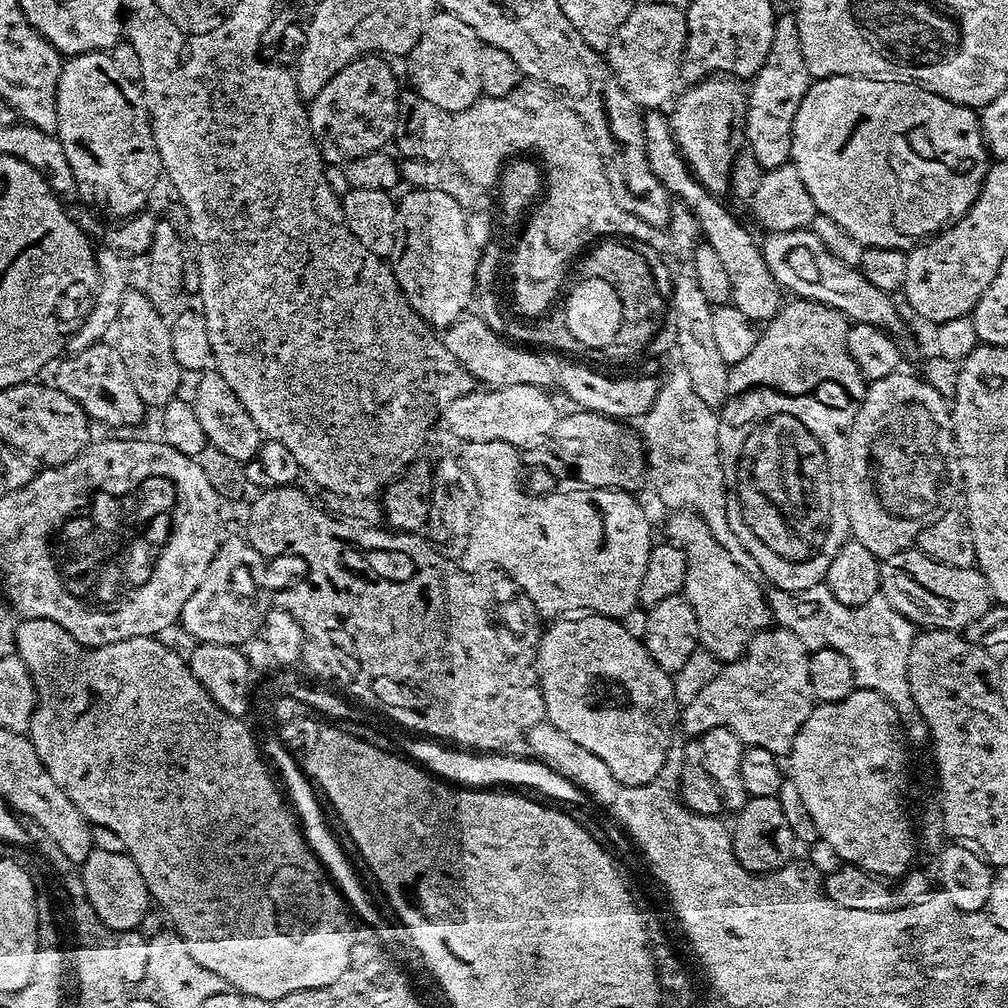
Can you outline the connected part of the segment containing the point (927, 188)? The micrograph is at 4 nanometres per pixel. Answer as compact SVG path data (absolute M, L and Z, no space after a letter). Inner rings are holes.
M826 76L813 79L809 83L806 98L802 98L798 114L794 114L790 162L802 177L802 186L810 190L812 205L816 207L817 213L838 222L842 230L846 230L859 244L869 248L900 248L903 240L931 238L943 232L948 225L957 224L978 198L984 176L990 167L988 149L984 146L984 136L980 132L980 117L973 109L950 102L930 90L921 88L919 84L882 82L861 76Z

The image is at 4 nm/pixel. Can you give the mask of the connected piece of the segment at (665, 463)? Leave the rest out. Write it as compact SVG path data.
M682 366L676 369L660 385L660 390L654 400L654 406L642 417L642 439L646 449L650 467L650 484L656 487L656 496L668 507L668 510L691 510L699 514L710 526L718 544L743 569L755 571L757 569L754 558L746 550L742 542L735 537L728 518L728 490L724 483L724 471L720 465L720 451L718 450L718 412L717 409L706 406L698 394L694 394L694 386L690 386L690 374Z

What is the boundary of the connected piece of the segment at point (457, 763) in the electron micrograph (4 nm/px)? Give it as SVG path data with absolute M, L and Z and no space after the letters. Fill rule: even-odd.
M428 738L412 739L416 740L408 741L403 751L427 771L430 771L439 779L450 780L448 782L453 785L460 785L461 787L474 790L493 786L509 786L512 788L524 786L538 790L541 793L538 793L541 797L546 796L544 798L548 800L552 798L554 800L551 801L560 804L563 804L562 802L570 802L572 804L585 803L586 797L580 788L574 786L568 779L563 778L556 771L550 770L548 766L534 758L527 758L528 760L526 760L516 756L508 756L506 752L475 752L454 746L445 746Z

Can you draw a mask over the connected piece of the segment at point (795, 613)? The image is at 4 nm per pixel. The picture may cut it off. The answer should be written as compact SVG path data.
M827 583L815 584L802 592L782 591L780 588L771 587L767 591L769 611L773 621L779 626L797 634L802 644L810 652L818 649L832 648L840 654L846 654L854 671L857 688L870 689L871 692L884 696L896 708L897 715L906 716L913 713L912 695L910 694L908 680L908 662L910 646L916 633L916 626L904 615L898 614L884 595L877 593L869 601L858 607L846 607L830 593Z

